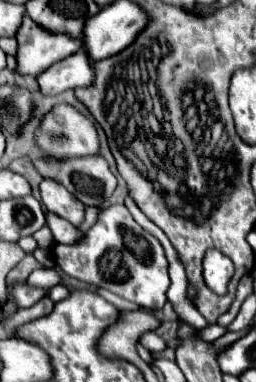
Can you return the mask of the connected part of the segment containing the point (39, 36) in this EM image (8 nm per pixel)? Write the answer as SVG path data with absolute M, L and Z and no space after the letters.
M23 16L21 28L17 30L17 68L21 76L39 76L55 62L81 50L79 38L63 34L51 34L39 28L29 16Z

